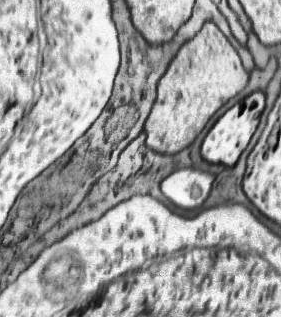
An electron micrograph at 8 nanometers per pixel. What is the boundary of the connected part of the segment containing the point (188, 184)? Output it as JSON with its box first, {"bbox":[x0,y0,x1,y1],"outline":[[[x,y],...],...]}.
{"bbox":[161,167,215,211],"outline":[[[185,167],[167,175],[161,181],[161,191],[175,207],[191,211],[205,203],[205,199],[209,197],[213,179],[215,177],[205,171]]]}

